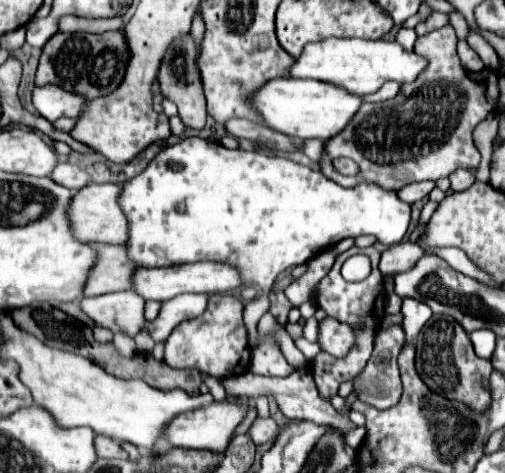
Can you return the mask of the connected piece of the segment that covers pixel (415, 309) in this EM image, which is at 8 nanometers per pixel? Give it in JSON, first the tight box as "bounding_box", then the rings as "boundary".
{"bounding_box":[402,299,432,343],"boundary":[[[404,299],[402,303],[402,313],[404,313],[404,331],[406,331],[406,339],[410,343],[414,343],[418,331],[422,329],[422,325],[432,317],[432,309],[428,305],[424,305],[422,301],[416,299]]]}

